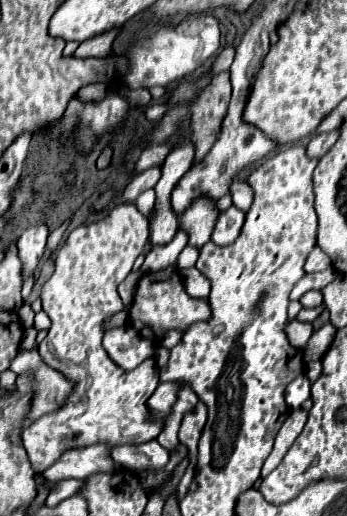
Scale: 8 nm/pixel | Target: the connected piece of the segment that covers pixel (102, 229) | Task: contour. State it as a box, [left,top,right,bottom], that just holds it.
[23,205,163,469]

